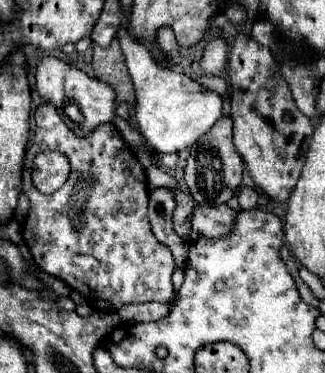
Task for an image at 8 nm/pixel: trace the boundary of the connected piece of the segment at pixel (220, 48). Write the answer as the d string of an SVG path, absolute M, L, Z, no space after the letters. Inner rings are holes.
M212 38L206 46L204 58L202 58L202 68L206 74L218 76L224 70L226 64L226 54L228 54L228 46L224 44L224 40L220 38Z

